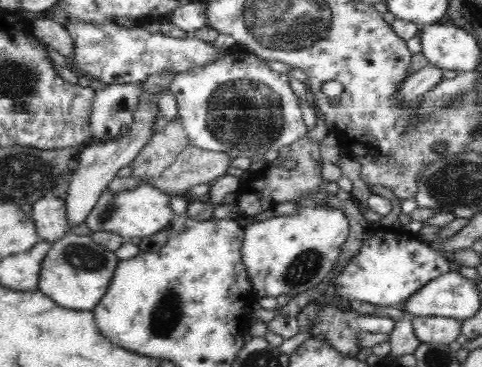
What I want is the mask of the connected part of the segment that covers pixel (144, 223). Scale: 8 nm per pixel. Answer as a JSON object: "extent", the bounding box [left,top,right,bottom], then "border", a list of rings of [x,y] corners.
{"extent":[84,183,176,239],"border":[[[143,183],[131,190],[112,192],[110,188],[104,189],[96,206],[86,217],[84,225],[93,232],[111,232],[120,235],[123,239],[134,237],[149,237],[158,231],[173,225],[172,219],[176,214],[170,208],[170,195],[160,191],[152,183]]]}

